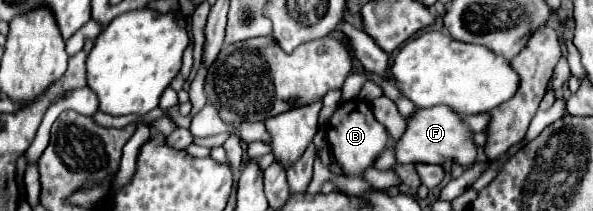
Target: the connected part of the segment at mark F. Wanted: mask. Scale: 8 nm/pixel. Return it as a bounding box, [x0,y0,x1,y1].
[393,106,477,166]

